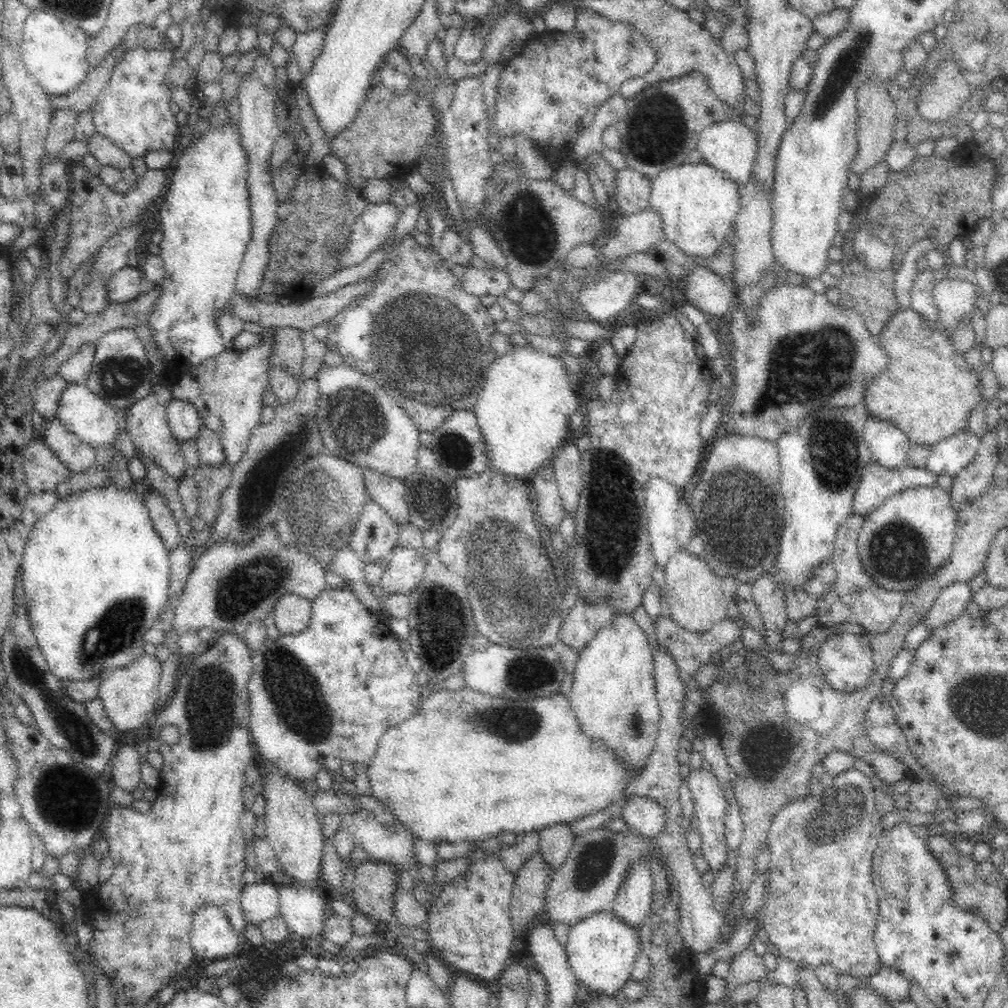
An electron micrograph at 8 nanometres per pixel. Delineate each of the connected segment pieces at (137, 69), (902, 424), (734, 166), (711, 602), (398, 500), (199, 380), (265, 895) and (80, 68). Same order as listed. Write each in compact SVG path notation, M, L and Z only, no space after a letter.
M164 39L156 50L142 48L122 55L98 104L93 107L91 115L96 131L132 158L143 157L148 152L176 149L173 146L174 136L179 128L170 111L173 87L167 80L168 72L176 62L174 51L170 40Z
M902 308L892 316L892 321L878 340L890 356L891 368L885 376L870 382L868 395L863 402L868 407L870 415L896 423L913 446L933 447L950 436L967 432L972 412L986 399L981 390L980 370L970 368L970 364L966 362L965 352L955 348L949 332L944 328L931 328L926 317L922 317L912 308Z
M726 119L707 126L702 130L697 144L697 150L701 152L704 162L726 173L740 186L744 186L751 178L756 149L755 134L742 121L736 119Z
M678 550L666 564L665 595L668 608L672 613L672 620L684 630L694 634L704 634L712 630L716 624L729 619L728 599L720 589L721 585L716 576L701 558L688 554L687 551Z
M363 468L367 500L380 505L382 510L397 524L409 522L406 490L403 480L394 476L378 473L370 468Z
M265 328L259 336L258 344L250 346L246 351L228 350L220 354L196 372L184 375L172 388L176 399L192 402L201 412L205 426L218 435L224 446L224 455L231 467L238 464L249 443L251 432L260 424L263 397L269 390L269 373L275 365L275 329Z
M261 880L252 885L246 885L240 897L240 912L245 928L260 928L266 920L274 918L279 914L279 890Z
M32 10L23 26L22 54L24 66L36 79L38 86L48 95L65 95L76 90L86 74L89 64L87 34L72 23L58 18L51 11Z

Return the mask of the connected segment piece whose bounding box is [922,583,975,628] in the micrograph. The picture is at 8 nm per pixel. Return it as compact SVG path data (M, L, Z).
M956 583L942 590L931 612L922 622L938 628L967 613L968 604L974 602L975 591L970 583Z

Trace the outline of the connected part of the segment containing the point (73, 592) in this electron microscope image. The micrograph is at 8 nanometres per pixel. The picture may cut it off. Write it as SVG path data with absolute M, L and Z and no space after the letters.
M100 488L100 490L84 490L76 496L60 498L56 508L52 512L45 514L31 528L28 541L25 543L25 551L21 564L22 590L26 599L26 609L28 609L28 622L32 629L32 636L35 644L39 646L41 653L45 657L50 672L64 681L88 680L104 671L110 674L112 669L130 664L144 653L144 634L146 630L154 626L154 622L159 620L164 606L166 606L167 592L169 589L169 554L165 551L161 538L152 523L148 511L145 507L144 497L136 495L131 490L120 490L119 488Z

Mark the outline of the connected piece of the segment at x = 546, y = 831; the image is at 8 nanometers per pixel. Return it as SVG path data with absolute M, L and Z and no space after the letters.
M558 823L538 831L540 835L540 853L556 872L566 860L573 848L577 833L572 831L570 823Z

